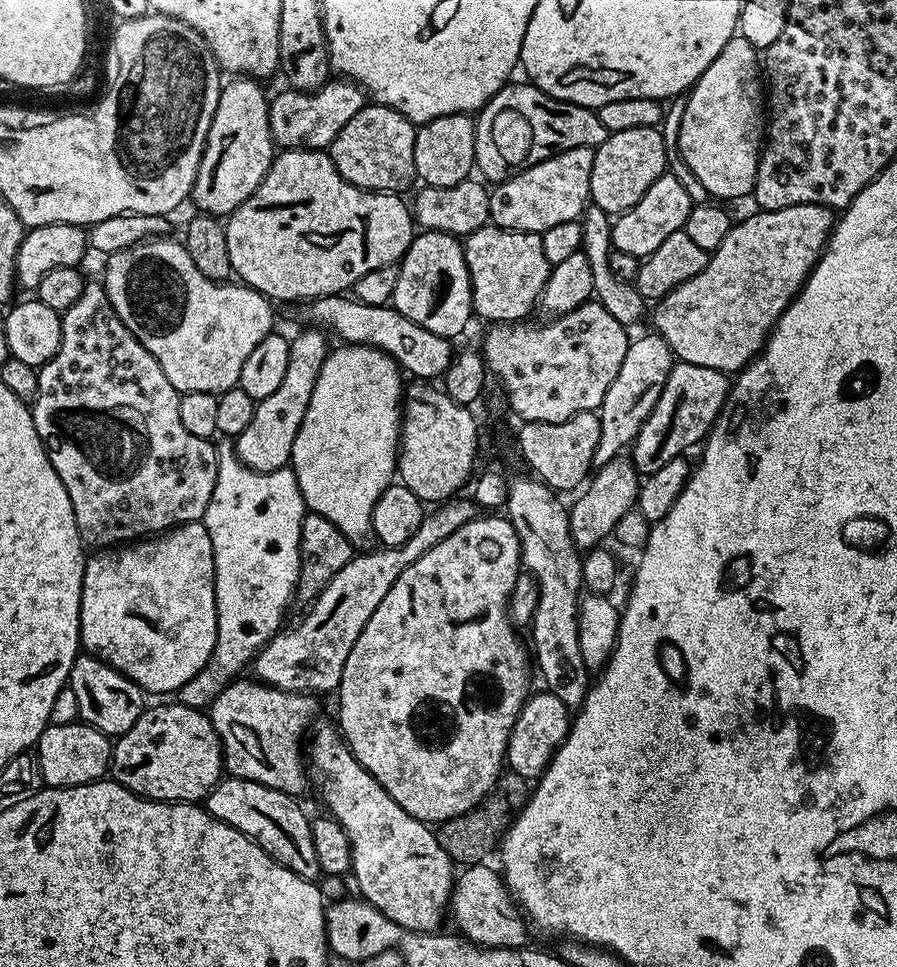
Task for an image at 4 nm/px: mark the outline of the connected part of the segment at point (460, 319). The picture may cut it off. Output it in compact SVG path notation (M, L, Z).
M421 231L413 235L412 244L398 264L397 284L391 307L406 314L410 322L418 322L430 334L457 338L464 332L468 319L473 319L472 283L464 257L464 245L450 233Z

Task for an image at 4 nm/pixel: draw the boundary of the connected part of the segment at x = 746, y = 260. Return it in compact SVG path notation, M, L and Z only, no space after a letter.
M799 204L798 206L786 206L782 210L770 210L769 212L756 210L753 213L753 216L748 216L745 220L737 219L733 223L726 238L722 238L722 246L718 246L716 251L709 255L708 265L706 270L702 270L702 274L694 274L694 278L690 278L690 282L682 282L682 286L670 290L670 294L666 294L655 305L656 313L652 316L653 322L656 323L655 331L668 343L672 355L677 361L694 366L710 366L710 370L718 370L725 374L736 374L747 368L749 363L760 355L764 343L768 341L768 333L776 327L776 319L781 316L785 306L792 301L792 297L799 292L800 287L808 279L808 274L815 266L827 241L828 233L834 227L833 209L826 208L822 204Z

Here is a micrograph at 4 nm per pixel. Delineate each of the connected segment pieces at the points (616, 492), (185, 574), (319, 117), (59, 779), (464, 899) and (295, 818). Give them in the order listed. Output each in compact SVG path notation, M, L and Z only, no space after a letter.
M617 458L599 465L594 475L587 481L586 487L579 493L581 496L570 504L568 521L572 543L581 550L587 550L607 541L604 539L607 536L609 539L615 533L622 514L633 511L640 492L641 481L641 473L637 472L631 459Z
M203 522L178 524L167 532L153 535L151 538L141 538L123 546L108 546L87 557L84 561L84 577L82 578L82 602L80 603L80 643L85 653L105 660L114 670L118 670L126 678L133 680L145 693L172 692L179 693L180 687L190 678L194 678L207 666L212 651L216 645L218 618L216 617L216 571L214 570L214 550L210 542L210 534Z
M332 78L316 92L297 92L283 90L268 102L270 134L277 149L315 148L327 150L338 138L338 130L358 114L366 103L366 93L359 84L353 84L347 78Z
M49 723L35 745L34 754L40 760L45 785L49 788L73 788L79 784L92 784L109 775L113 741L89 724Z
M487 863L469 864L464 872L455 877L452 885L452 898L450 901L450 920L453 920L460 929L459 935L465 940L472 940L484 948L523 948L529 943L528 928L521 909L514 903L508 893L508 887L504 885L504 877L495 867L487 868Z
M224 778L219 784L213 786L211 794L206 797L206 811L214 818L226 822L234 830L249 836L263 852L273 856L278 863L289 868L294 874L298 874L303 880L315 881L321 875L318 854L314 854L310 816L300 809L300 802L299 799L289 796L282 790L274 790L270 786L262 786L258 782Z

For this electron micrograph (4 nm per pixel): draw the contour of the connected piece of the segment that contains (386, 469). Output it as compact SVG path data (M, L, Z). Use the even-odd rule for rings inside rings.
M347 342L333 347L327 358L322 362L322 370L318 374L318 382L314 382L314 394L310 394L310 406L306 406L306 418L302 418L302 426L298 430L298 438L294 438L294 450L290 467L298 478L300 493L304 499L305 509L314 515L321 515L334 524L345 535L353 546L364 544L373 539L372 515L374 514L374 502L382 498L384 491L393 484L398 476L398 461L400 458L400 425L402 423L402 397L406 392L406 380L402 375L402 369L395 360L386 353L368 344L349 344Z

